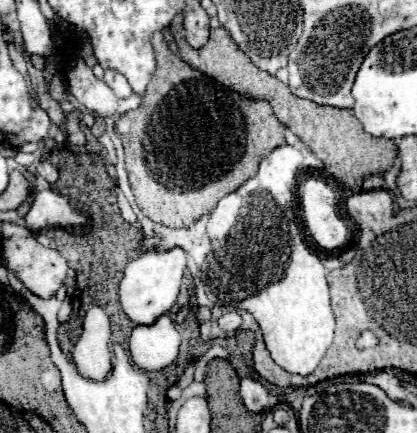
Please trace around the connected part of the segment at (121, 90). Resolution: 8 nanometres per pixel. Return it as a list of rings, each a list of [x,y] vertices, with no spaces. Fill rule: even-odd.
[[[108,69],[108,71],[106,71],[106,75],[104,75],[104,81],[106,81],[106,83],[108,83],[108,87],[116,93],[116,97],[118,97],[118,99],[124,99],[124,97],[132,95],[132,87],[128,85],[126,77],[124,77],[124,75],[120,75],[118,71]]]

